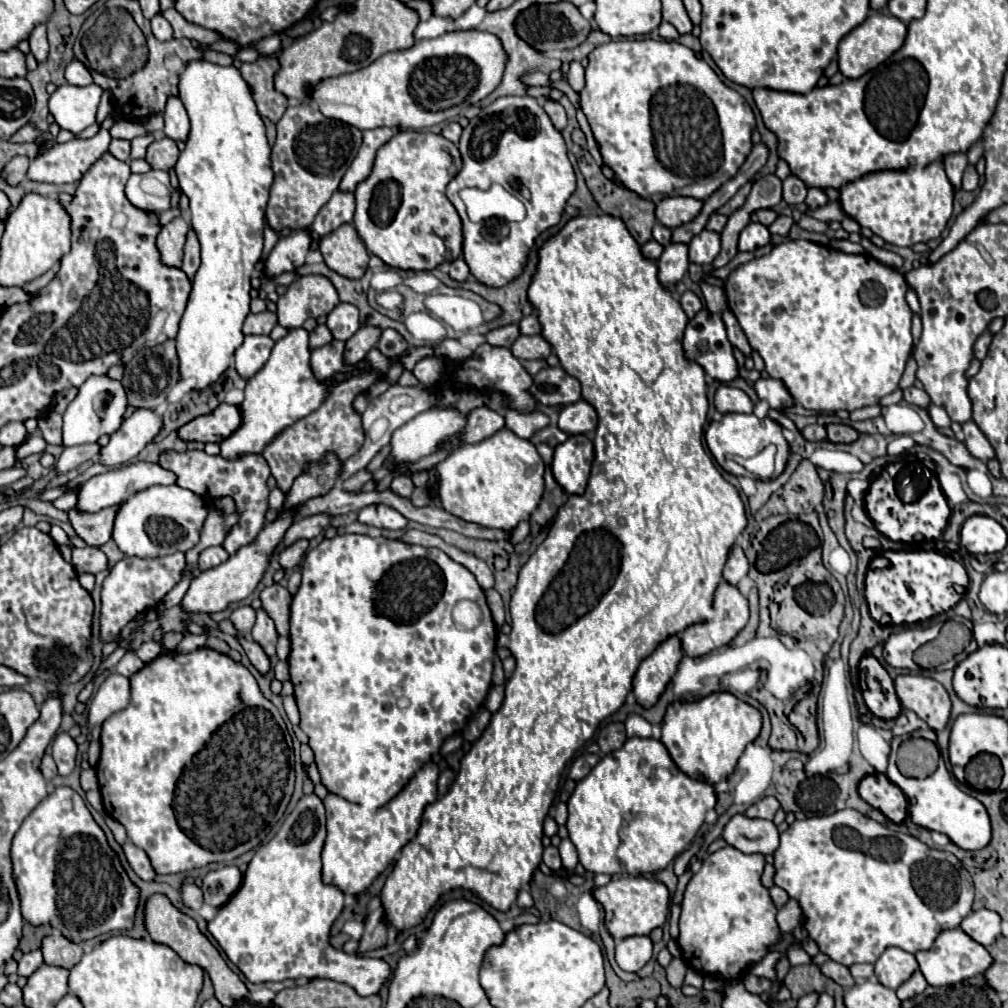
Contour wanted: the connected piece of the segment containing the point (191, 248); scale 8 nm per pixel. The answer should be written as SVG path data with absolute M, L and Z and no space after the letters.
M189 230L187 234L187 244L185 244L185 258L183 258L183 272L187 274L189 280L193 280L197 268L201 264L201 256L199 256L199 240L195 236L193 230Z

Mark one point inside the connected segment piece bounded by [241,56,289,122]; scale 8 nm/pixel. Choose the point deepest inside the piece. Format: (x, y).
(259, 75)

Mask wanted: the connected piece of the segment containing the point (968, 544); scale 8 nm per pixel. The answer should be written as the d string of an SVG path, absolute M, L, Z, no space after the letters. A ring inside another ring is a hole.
M971 516L961 528L961 546L971 554L995 554L1007 544L1007 532L989 516Z

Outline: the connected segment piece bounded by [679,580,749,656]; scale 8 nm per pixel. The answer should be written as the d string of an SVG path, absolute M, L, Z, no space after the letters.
M725 580L719 582L719 586L717 586L717 590L713 594L713 610L715 610L715 614L713 614L711 620L691 624L689 628L685 628L679 634L681 644L683 644L683 650L689 656L703 656L703 654L709 654L711 650L715 650L719 646L729 644L737 636L737 632L743 630L743 626L749 620L749 604L747 604L747 598L743 598L741 592L733 584L727 584Z

